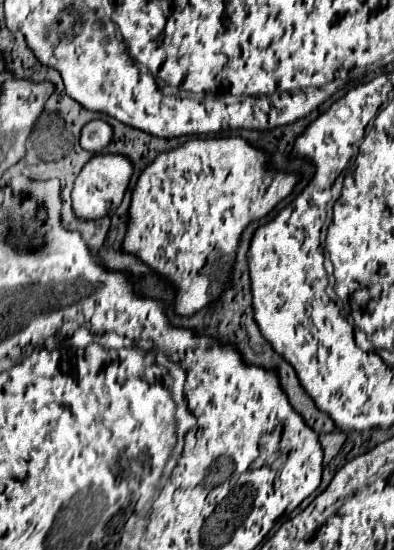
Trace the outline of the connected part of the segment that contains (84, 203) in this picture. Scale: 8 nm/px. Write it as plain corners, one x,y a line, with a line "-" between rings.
96,154
90,162
84,164
82,172
78,174
76,182
74,182
74,190
72,190
72,204
74,204
74,210
80,218
86,218
86,220
96,220
96,218
102,218
110,212
114,212
128,186
130,186
130,178
134,174
134,164
130,162
128,156
120,156
120,154

